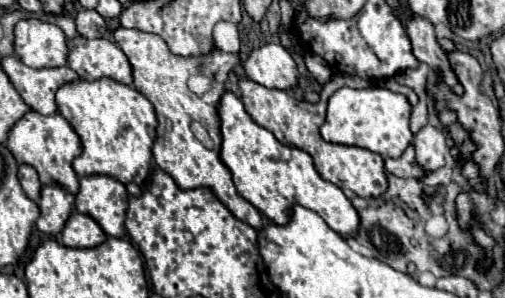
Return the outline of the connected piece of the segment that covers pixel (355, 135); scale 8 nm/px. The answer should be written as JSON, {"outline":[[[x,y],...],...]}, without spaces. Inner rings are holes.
{"outline":[[[338,88],[328,98],[328,118],[320,128],[320,134],[326,142],[360,146],[370,152],[380,154],[382,158],[400,158],[402,152],[412,142],[410,122],[410,102],[402,94],[394,94],[388,88]]]}

